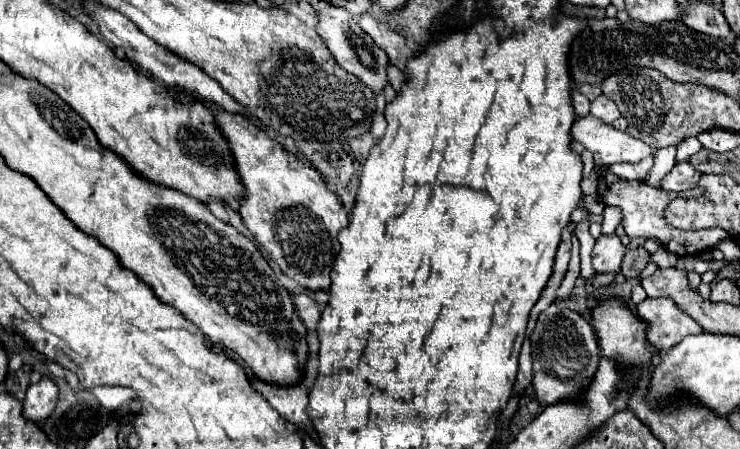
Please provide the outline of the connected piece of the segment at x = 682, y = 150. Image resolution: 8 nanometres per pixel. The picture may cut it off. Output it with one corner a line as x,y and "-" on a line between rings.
690,136
690,138
684,138
680,144
678,144
678,152
676,152
676,160
688,160
692,154
696,154
702,146
698,144
698,138
696,136

